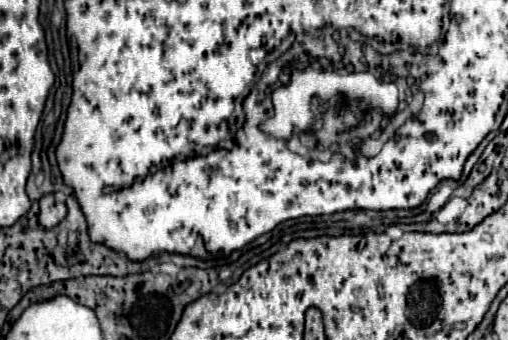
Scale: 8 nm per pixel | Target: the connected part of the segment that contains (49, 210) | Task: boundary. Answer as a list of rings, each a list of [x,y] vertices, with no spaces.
[[[45,194],[39,200],[39,206],[41,206],[41,210],[39,210],[39,224],[43,228],[57,226],[65,218],[65,214],[67,214],[65,204],[63,202],[57,202],[53,194]]]

